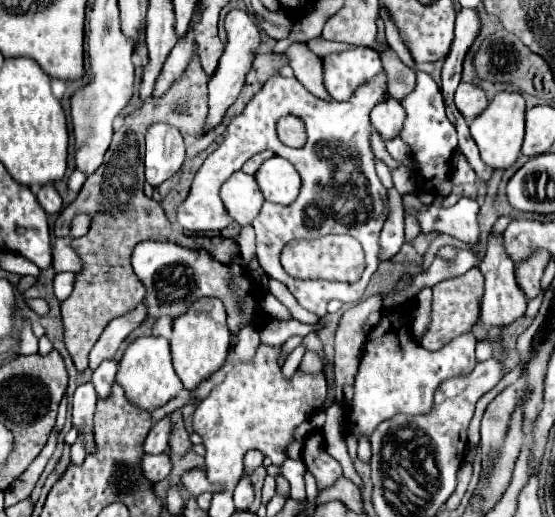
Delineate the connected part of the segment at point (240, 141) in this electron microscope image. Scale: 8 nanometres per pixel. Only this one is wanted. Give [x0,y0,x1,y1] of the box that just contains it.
[178,75,388,317]

